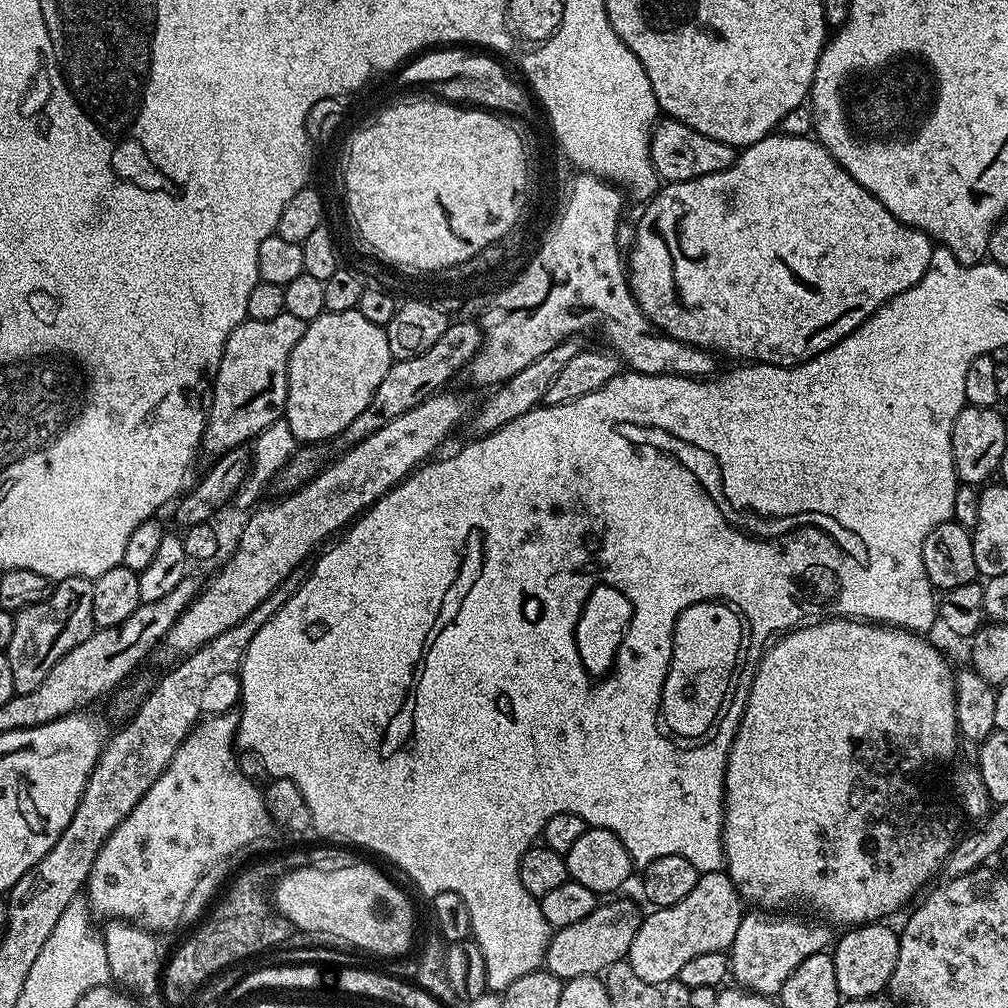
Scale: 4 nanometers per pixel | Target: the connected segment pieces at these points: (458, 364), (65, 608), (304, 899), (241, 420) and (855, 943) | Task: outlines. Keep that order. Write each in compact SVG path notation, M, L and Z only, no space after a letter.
M460 320L456 324L455 321L449 323L442 338L438 338L438 342L434 342L434 346L426 350L426 354L418 354L418 358L393 362L390 370L386 370L386 378L382 378L378 390L374 390L370 406L366 406L366 410L362 410L362 414L358 414L358 418L354 418L350 426L346 426L342 437L343 443L346 442L345 445L351 446L370 438L370 434L382 430L386 422L394 422L398 414L406 414L406 410L414 410L414 406L418 406L426 398L437 395L445 387L443 384L447 380L454 379L459 372L461 375L467 369L474 354L478 354L483 340L484 333L479 323L472 321L471 324L468 320Z
M85 576L59 581L42 602L26 606L15 613L14 632L6 649L15 694L38 690L51 668L64 654L74 649L96 628L94 622L94 586Z
M368 864L345 868L294 868L274 884L274 907L292 923L293 929L326 931L354 942L361 953L400 956L412 944L412 904L392 880Z
M283 312L278 314L278 318L270 318L270 322L247 319L228 335L228 341L222 350L220 365L210 384L210 403L206 409L208 421L204 427L202 441L205 453L213 452L213 457L219 458L226 452L232 452L236 448L255 441L264 429L269 428L273 422L283 417L288 389L290 354L298 338L302 338L305 327L306 321L302 318L294 318L294 314Z
M877 922L874 924L862 924L859 926L852 926L847 929L848 932L844 937L837 939L835 941L834 947L831 949L830 955L832 957L832 961L834 962L834 974L838 978L838 990L840 991L841 997L844 1000L861 1000L862 998L870 998L871 996L880 996L881 993L887 989L888 983L890 982L890 978L894 974L894 966L898 966L898 946L900 945L900 933L894 927L891 928L891 923L888 922Z

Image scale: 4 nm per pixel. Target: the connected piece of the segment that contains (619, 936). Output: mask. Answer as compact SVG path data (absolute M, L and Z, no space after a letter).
M620 898L609 899L612 900L609 904L601 903L589 916L582 918L582 922L574 922L574 926L558 928L551 933L543 963L550 974L562 981L594 976L627 957L630 942L634 942L634 934L638 934L642 911L632 900L616 899Z

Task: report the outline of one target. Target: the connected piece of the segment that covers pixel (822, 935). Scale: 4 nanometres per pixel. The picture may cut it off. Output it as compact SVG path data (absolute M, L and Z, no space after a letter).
M768 910L748 911L741 915L738 934L730 949L730 976L740 983L737 985L741 989L756 992L759 996L775 997L782 990L786 978L790 978L790 974L794 974L810 954L823 952L833 943L833 929L819 919L776 916L780 914Z

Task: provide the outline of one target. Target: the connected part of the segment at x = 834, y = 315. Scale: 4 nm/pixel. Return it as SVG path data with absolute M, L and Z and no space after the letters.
M773 134L762 138L749 144L737 155L733 164L720 173L706 174L690 181L665 183L643 208L640 221L634 224L636 240L630 249L632 261L627 261L626 268L632 296L646 318L650 318L654 326L678 342L692 344L695 348L707 348L716 354L725 352L733 356L736 362L759 362L779 368L795 368L828 348L833 348L855 328L862 326L862 322L870 319L886 301L910 290L910 286L914 286L930 267L934 247L931 236L927 236L920 228L911 228L898 222L898 218L894 218L894 214L890 214L890 210L886 210L886 206L882 206L882 202L878 202L870 190L858 186L858 182L846 174L842 165L824 149L824 145L811 135Z

